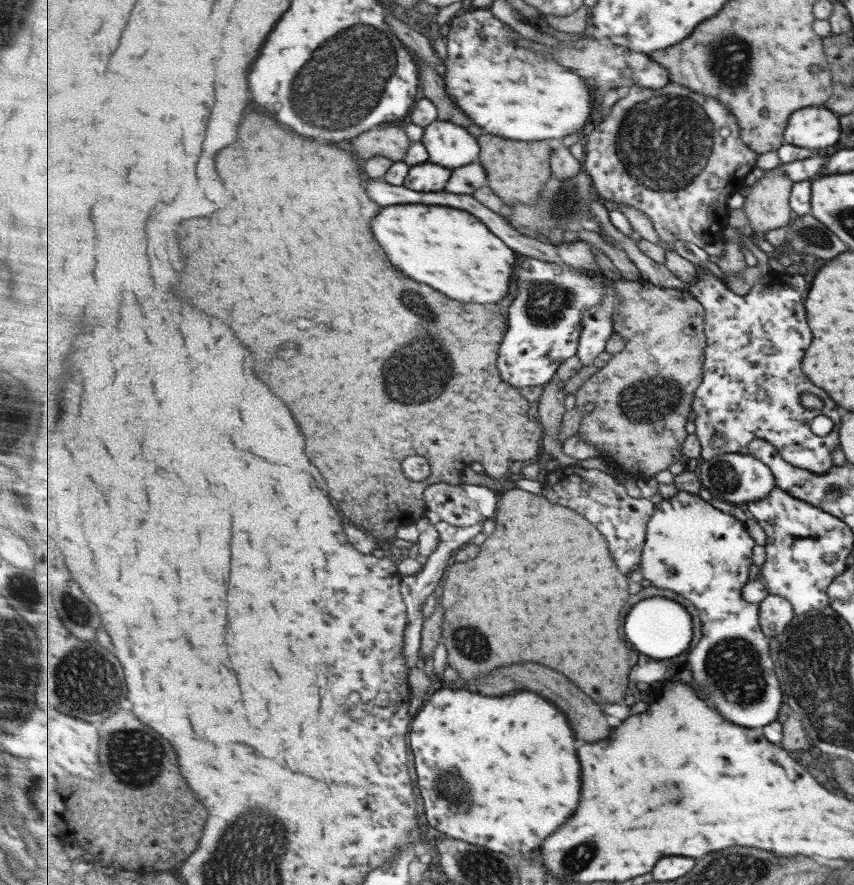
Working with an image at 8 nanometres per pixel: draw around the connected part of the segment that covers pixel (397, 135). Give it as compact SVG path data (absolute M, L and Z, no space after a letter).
M390 125L376 127L374 130L362 133L350 142L350 150L366 160L376 156L386 156L394 162L400 162L408 157L408 151L413 142L406 134L405 125Z

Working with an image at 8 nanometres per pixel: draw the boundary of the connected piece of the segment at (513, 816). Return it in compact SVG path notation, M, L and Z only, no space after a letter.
M444 685L426 699L416 716L411 736L420 774L419 789L428 823L442 832L442 836L487 846L508 855L532 852L578 810L578 794L582 798L578 740L570 722L566 724L566 714L540 694L518 692L496 698Z

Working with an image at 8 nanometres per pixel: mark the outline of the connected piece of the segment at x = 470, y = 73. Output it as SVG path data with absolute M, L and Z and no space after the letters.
M472 7L459 13L450 22L447 39L450 46L450 58L447 58L446 62L448 66L446 82L450 82L448 94L452 98L460 98L454 102L486 132L512 140L542 141L576 134L590 120L594 96L586 80L582 82L582 78L574 70L560 66L558 62L546 60L542 52L550 50L550 47L524 39L520 32L504 24L500 18L496 18L490 7L487 9Z

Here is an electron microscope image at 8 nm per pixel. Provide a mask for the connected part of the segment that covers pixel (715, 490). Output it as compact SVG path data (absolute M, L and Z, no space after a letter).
M730 452L730 454L722 454L712 460L706 460L701 466L700 477L713 497L732 504L762 500L770 496L770 493L779 486L768 464L754 455L740 452Z

